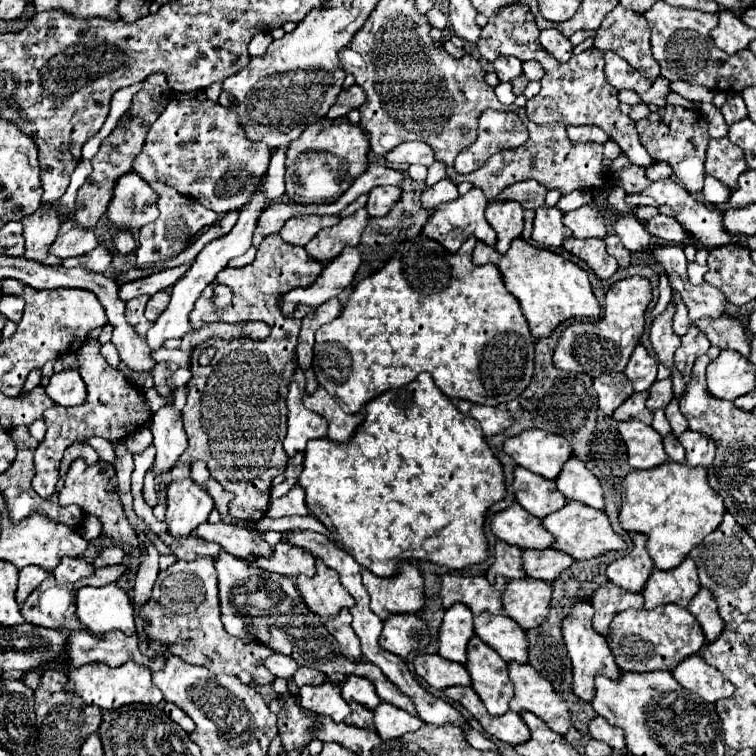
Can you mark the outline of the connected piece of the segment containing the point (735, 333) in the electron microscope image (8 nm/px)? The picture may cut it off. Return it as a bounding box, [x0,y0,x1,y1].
[697,314,749,356]

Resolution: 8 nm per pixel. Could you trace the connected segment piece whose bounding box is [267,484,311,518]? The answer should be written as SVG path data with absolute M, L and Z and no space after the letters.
M295 484L293 490L289 490L285 496L271 498L269 508L267 508L267 516L271 518L291 516L291 514L301 514L301 516L311 514L309 508L305 506L305 490L299 484Z

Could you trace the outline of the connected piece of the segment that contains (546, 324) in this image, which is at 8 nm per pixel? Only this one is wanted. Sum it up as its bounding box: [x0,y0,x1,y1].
[473,238,601,338]

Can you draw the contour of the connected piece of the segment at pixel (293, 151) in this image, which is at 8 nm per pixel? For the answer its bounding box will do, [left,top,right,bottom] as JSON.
[285,118,369,204]

